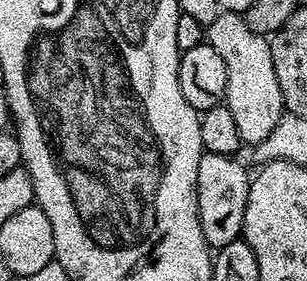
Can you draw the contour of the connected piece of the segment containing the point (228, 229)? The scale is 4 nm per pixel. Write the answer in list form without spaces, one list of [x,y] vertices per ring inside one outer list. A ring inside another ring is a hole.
[[[203,151],[200,166],[196,166],[196,198],[198,199],[198,213],[200,214],[200,230],[204,230],[204,238],[211,249],[217,250],[228,246],[242,235],[244,226],[244,210],[248,206],[248,190],[252,179],[251,173],[240,161],[234,160],[233,155],[225,156],[219,152]]]

